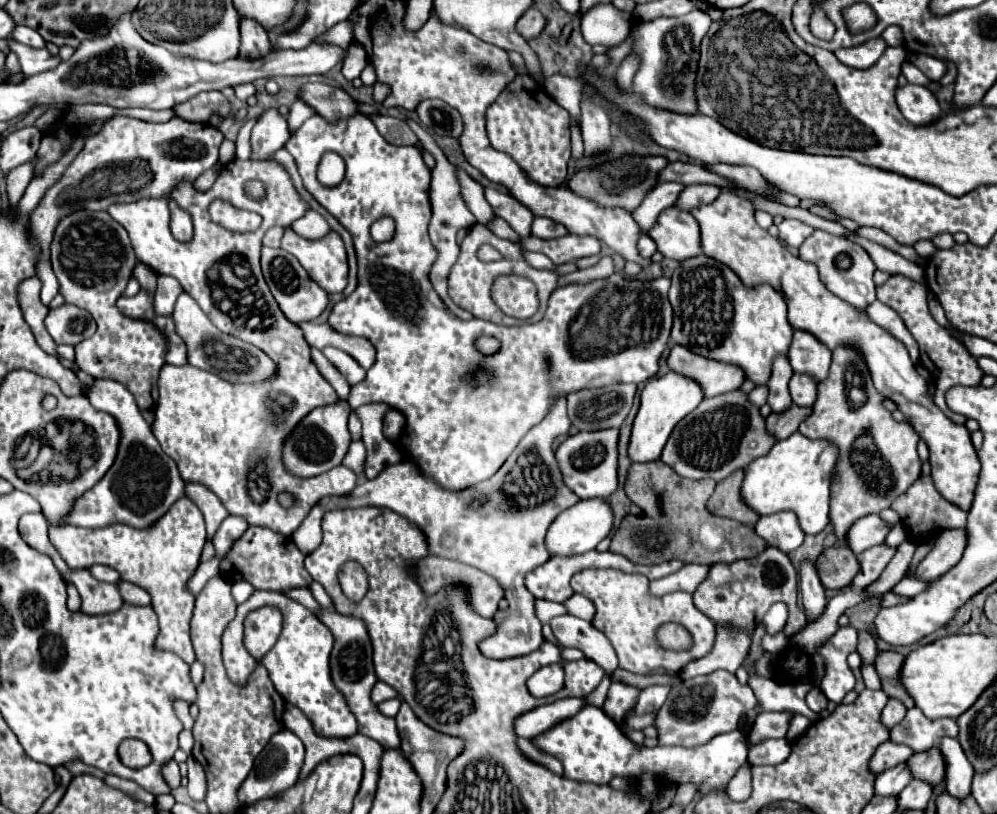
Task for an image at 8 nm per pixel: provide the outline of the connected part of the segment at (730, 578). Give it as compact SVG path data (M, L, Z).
M768 547L760 555L734 563L718 563L710 567L708 577L696 589L696 607L708 615L720 627L732 627L742 631L754 631L754 623L758 623L758 613L768 611L768 607L776 601L784 601L790 607L790 617L786 623L786 635L792 637L798 629L806 625L806 615L796 607L796 585L798 573L792 567L786 553Z

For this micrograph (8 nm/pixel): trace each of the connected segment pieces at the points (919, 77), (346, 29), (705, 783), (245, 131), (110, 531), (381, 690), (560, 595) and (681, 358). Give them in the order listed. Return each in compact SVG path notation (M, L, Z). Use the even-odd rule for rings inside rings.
M904 61L904 63L902 63L902 73L906 75L906 79L908 79L910 83L916 83L916 85L926 85L926 83L930 83L930 79L928 79L922 71L918 71L910 61Z
M342 21L342 23L336 23L330 31L326 31L326 35L318 37L316 41L334 43L334 45L340 45L342 49L348 49L352 39L354 39L354 23L352 21Z
M584 705L576 715L556 723L554 727L544 731L542 735L532 737L530 741L540 751L562 761L566 779L606 785L614 777L628 777L632 781L640 781L644 773L650 773L656 777L656 781L664 781L664 785L694 783L702 797L712 791L724 791L734 773L746 763L748 757L746 737L742 743L742 733L738 729L716 735L714 739L710 739L710 743L694 749L660 745L650 749L644 745L636 745L602 709L594 705Z
M248 119L242 129L239 130L236 142L235 142L235 157L240 160L247 160L252 153L252 147L250 147L250 131L254 127L256 119Z
M182 497L166 515L146 529L134 529L128 525L110 525L102 529L84 527L50 527L48 531L52 545L58 549L62 559L74 569L88 569L94 563L102 563L120 571L122 579L134 581L150 593L160 633L154 647L160 651L172 651L182 657L188 665L194 663L194 649L190 643L190 617L194 607L194 595L186 589L186 581L200 563L200 553L206 541L204 519L198 507Z
M376 681L376 685L372 687L372 701L386 701L386 699L394 699L394 697L398 697L398 693L382 681Z
M588 551L588 553L576 555L576 557L550 557L550 561L546 561L544 565L536 567L534 571L530 571L526 575L526 587L530 589L530 593L534 597L562 603L562 601L566 601L572 595L570 575L574 575L578 571L584 571L584 569L616 569L616 571L622 571L622 573L642 573L650 581L654 581L654 579L660 579L660 577L666 577L666 575L678 571L682 565L684 563L678 563L678 561L666 561L666 563L660 563L660 565L636 565L636 563L630 563L628 559L622 559L622 555L614 555L610 551L606 551L606 553Z
M678 345L672 347L666 363L672 371L696 381L702 387L704 397L716 397L734 391L744 381L742 371L738 371L738 367L726 367L726 363L714 363Z

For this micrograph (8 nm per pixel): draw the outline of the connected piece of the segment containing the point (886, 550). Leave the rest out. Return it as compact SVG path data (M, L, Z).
M876 545L864 553L858 555L860 561L860 573L856 575L856 579L852 581L854 589L862 589L866 585L870 585L874 579L878 579L878 575L884 571L884 567L890 563L890 559L894 557L896 547L888 547L888 545Z

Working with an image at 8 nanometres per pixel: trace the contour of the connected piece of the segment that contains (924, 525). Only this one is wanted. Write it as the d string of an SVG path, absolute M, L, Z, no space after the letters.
M920 477L908 487L894 503L892 509L900 513L904 525L912 531L938 531L938 529L962 529L966 527L966 511L946 503L934 489L930 477Z

